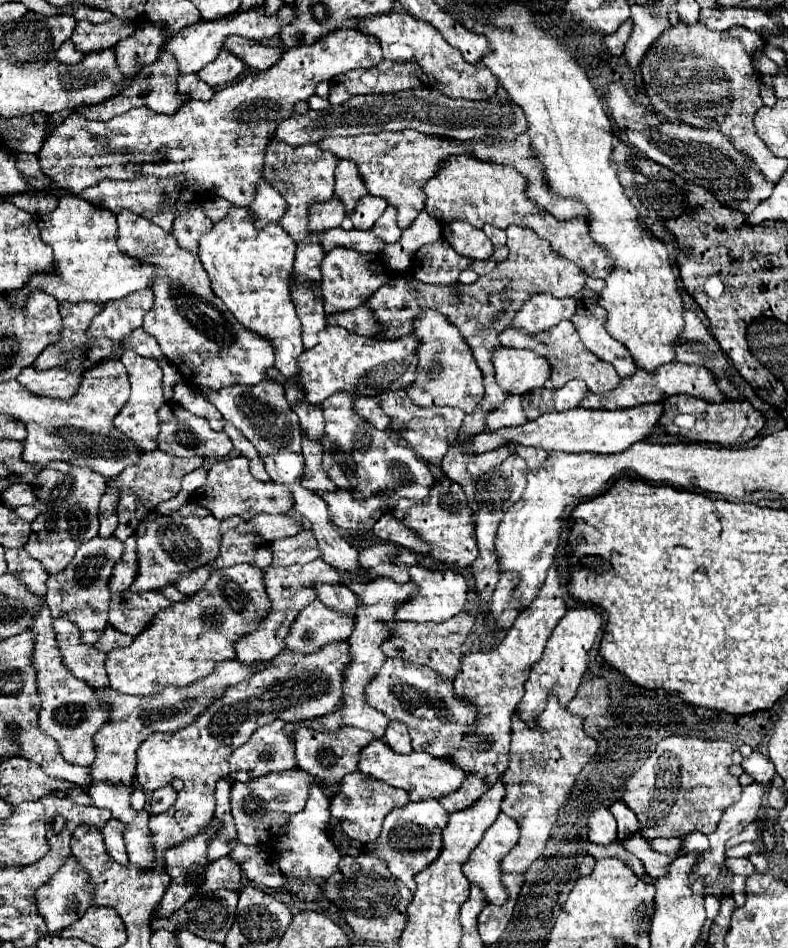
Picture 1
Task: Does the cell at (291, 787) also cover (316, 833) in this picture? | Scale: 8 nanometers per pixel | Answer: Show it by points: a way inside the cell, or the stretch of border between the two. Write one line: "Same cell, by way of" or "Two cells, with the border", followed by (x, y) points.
Two cells, with the border (272, 841), (278, 829), (284, 825), (289, 816), (304, 809), (308, 798), (308, 787), (311, 784), (320, 785)

